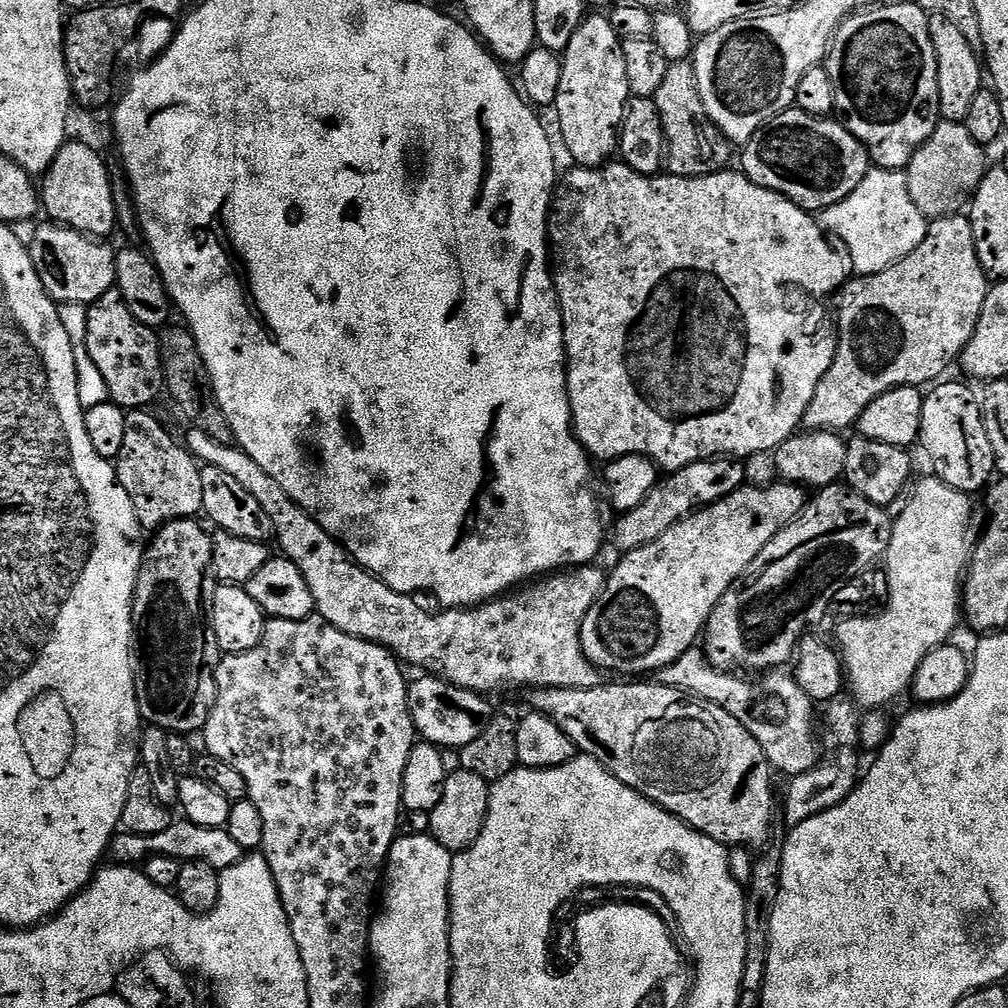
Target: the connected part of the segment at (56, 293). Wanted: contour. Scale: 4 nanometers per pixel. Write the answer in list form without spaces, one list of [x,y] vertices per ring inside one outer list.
[[[40,222],[37,223],[30,251],[42,286],[52,295],[57,305],[91,306],[95,300],[102,298],[102,294],[116,287],[117,249],[111,248],[103,239],[84,236],[64,224]]]

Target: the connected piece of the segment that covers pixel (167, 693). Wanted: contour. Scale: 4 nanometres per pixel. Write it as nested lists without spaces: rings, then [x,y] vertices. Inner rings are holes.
[[[195,519],[175,520],[169,524],[163,524],[160,528],[155,529],[153,538],[147,545],[144,554],[144,565],[140,568],[140,576],[136,580],[136,597],[132,600],[132,626],[138,630],[138,640],[144,643],[144,656],[137,655],[134,660],[132,673],[136,679],[136,697],[138,698],[138,706],[140,707],[141,717],[151,727],[163,728],[167,733],[183,733],[190,732],[199,733],[206,726],[206,722],[210,718],[210,710],[216,701],[216,665],[220,663],[221,651],[218,642],[212,633],[212,626],[209,617],[206,615],[206,588],[204,592],[204,579],[210,576],[212,572],[212,538],[211,535]]]

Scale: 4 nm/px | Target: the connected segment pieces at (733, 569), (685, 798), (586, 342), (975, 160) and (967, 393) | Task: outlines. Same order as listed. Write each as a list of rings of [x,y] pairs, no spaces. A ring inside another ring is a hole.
[[[773,482],[764,487],[745,486],[739,488],[734,494],[730,494],[726,498],[722,498],[718,502],[714,502],[710,506],[692,513],[692,515],[687,516],[682,522],[670,526],[670,530],[666,530],[666,534],[662,534],[662,538],[658,538],[654,542],[650,542],[633,552],[623,553],[619,557],[620,561],[617,562],[616,569],[613,572],[609,571],[607,573],[602,594],[594,602],[594,606],[590,606],[590,610],[580,627],[580,645],[588,661],[604,674],[617,672],[620,675],[617,677],[620,678],[644,678],[647,677],[644,676],[647,672],[652,672],[652,674],[659,673],[660,669],[670,666],[678,658],[682,658],[682,654],[686,654],[701,639],[703,630],[708,624],[710,614],[714,610],[714,606],[718,606],[722,594],[726,594],[726,590],[730,590],[730,586],[750,567],[754,562],[754,558],[758,558],[758,554],[762,554],[765,546],[804,509],[805,503],[806,492],[799,484]]]
[[[601,682],[597,688],[533,688],[527,693],[531,711],[541,712],[548,716],[558,726],[562,726],[563,732],[576,743],[577,749],[583,755],[593,756],[597,762],[610,774],[614,774],[626,786],[630,786],[638,794],[642,794],[646,799],[654,801],[659,808],[664,808],[671,816],[677,816],[683,824],[689,824],[694,830],[714,838],[719,844],[731,846],[732,848],[743,847],[751,850],[760,850],[769,843],[768,835],[772,832],[772,776],[774,769],[769,764],[766,754],[762,754],[762,746],[754,742],[754,734],[738,722],[726,710],[714,706],[705,700],[697,700],[695,696],[687,695],[678,688],[667,688],[666,685],[659,682],[653,684],[644,684],[648,682],[616,682],[620,684],[608,684]]]
[[[609,162],[599,168],[581,168],[572,166],[568,173],[559,177],[556,191],[552,193],[552,207],[548,209],[548,243],[550,245],[550,267],[556,281],[556,297],[560,300],[562,322],[564,323],[564,352],[568,355],[568,397],[572,411],[572,431],[580,440],[580,445],[589,457],[600,459],[600,462],[617,460],[623,456],[645,456],[656,465],[657,469],[671,474],[690,466],[699,460],[714,460],[717,458],[745,458],[759,452],[771,453],[782,442],[795,436],[804,423],[804,415],[814,399],[814,390],[818,390],[818,382],[830,370],[836,353],[837,333],[828,328],[808,328],[808,300],[824,300],[835,293],[853,275],[852,259],[841,243],[833,243],[831,239],[814,223],[813,217],[799,208],[793,200],[778,194],[769,188],[763,188],[754,183],[743,171],[725,170],[715,172],[709,176],[673,176],[671,174],[657,174],[643,176],[638,174],[629,164],[623,162]],[[780,400],[788,400],[788,408],[780,408]]]
[[[945,120],[937,124],[934,134],[930,134],[930,138],[917,150],[906,169],[908,189],[918,206],[918,210],[922,210],[922,214],[929,218],[957,215],[963,209],[960,207],[963,204],[965,207],[975,196],[976,188],[982,182],[986,171],[984,152],[985,149],[978,142],[974,142],[974,138],[970,138],[970,130],[966,130],[964,123],[959,124],[958,122]]]
[[[937,383],[931,389],[933,392],[929,391],[924,397],[919,443],[924,444],[924,452],[936,471],[933,473],[939,479],[960,492],[983,493],[989,487],[996,467],[990,438],[986,438],[986,426],[982,422],[980,401],[977,393],[972,393],[966,385],[944,383]]]

